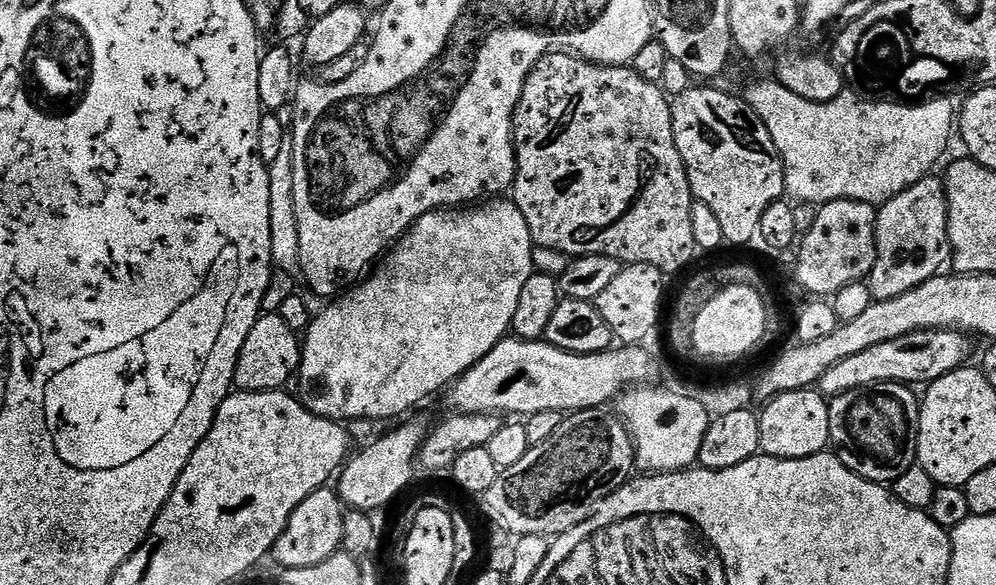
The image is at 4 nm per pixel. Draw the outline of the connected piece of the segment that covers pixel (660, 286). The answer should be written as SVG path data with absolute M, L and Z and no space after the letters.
M630 264L621 267L618 278L602 290L595 300L598 314L606 318L606 326L610 326L613 337L624 346L640 346L644 339L656 328L660 320L660 307L664 304L665 273L649 264Z

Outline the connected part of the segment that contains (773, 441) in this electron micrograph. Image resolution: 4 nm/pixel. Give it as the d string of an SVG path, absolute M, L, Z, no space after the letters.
M815 387L802 390L780 392L767 401L764 409L759 409L760 418L760 452L765 456L773 456L779 460L797 460L810 458L814 454L825 451L830 444L830 410L828 400Z

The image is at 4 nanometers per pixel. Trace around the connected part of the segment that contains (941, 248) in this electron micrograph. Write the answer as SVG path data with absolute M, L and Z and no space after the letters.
M929 174L923 176L914 186L902 190L885 204L879 205L876 214L876 261L872 267L872 275L866 283L872 291L873 300L889 300L898 298L898 294L906 294L931 276L941 271L943 264L950 260L948 247L948 194L944 191L944 182L939 175Z

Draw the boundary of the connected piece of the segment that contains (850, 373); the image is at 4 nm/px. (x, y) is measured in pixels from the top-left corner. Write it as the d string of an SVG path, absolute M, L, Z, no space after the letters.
M938 328L934 332L911 332L902 338L882 342L882 346L870 346L870 350L862 350L862 354L846 358L846 362L838 362L838 366L830 366L830 370L822 374L818 388L825 397L831 398L855 388L869 388L871 384L927 386L969 363L972 344L968 340L971 339L965 333L946 328Z

